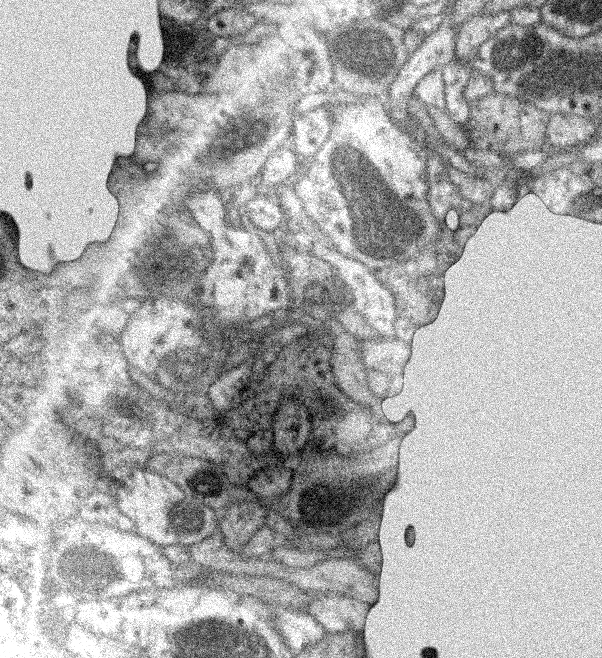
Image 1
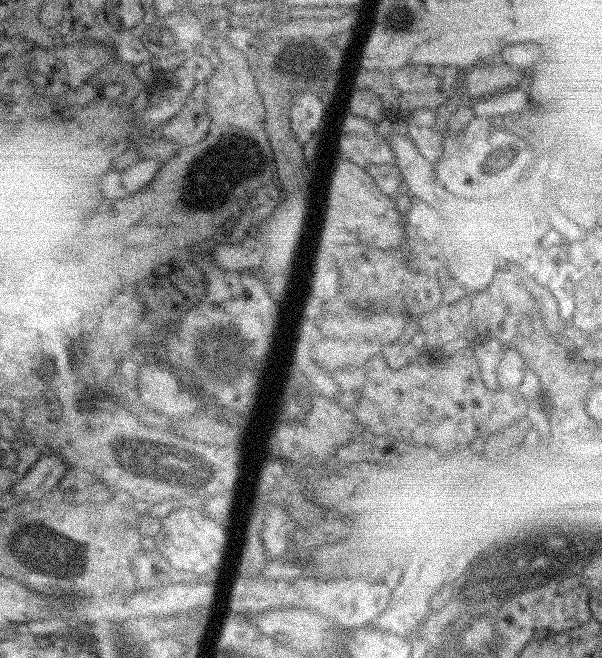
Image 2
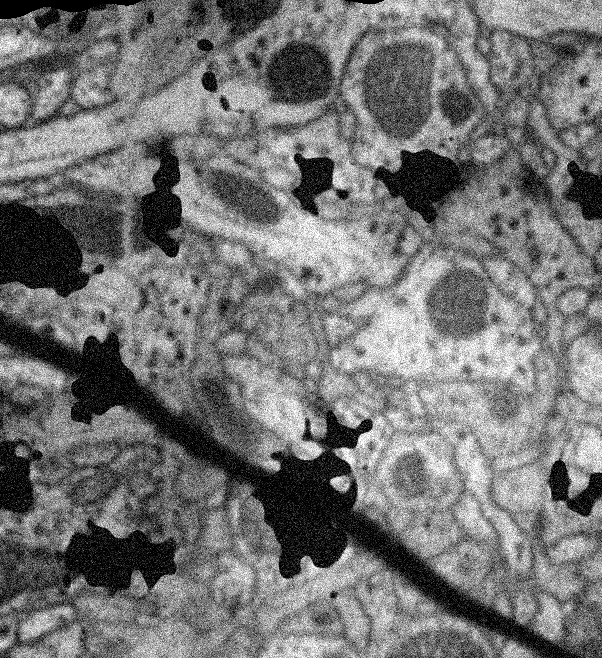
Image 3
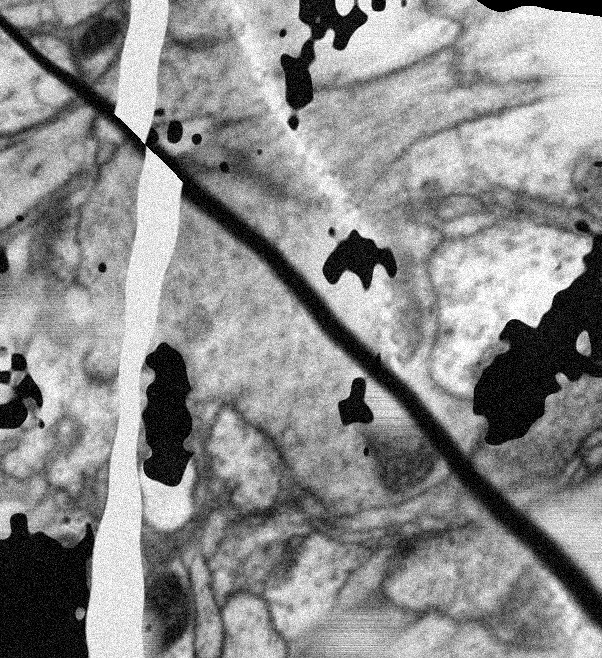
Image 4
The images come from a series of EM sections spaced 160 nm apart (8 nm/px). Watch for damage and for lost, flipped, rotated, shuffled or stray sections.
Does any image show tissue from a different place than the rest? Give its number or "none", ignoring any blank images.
4

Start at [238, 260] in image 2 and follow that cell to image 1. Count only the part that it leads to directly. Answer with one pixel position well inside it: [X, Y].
[264, 212]

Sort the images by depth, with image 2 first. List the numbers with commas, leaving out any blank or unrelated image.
2, 1, 3

